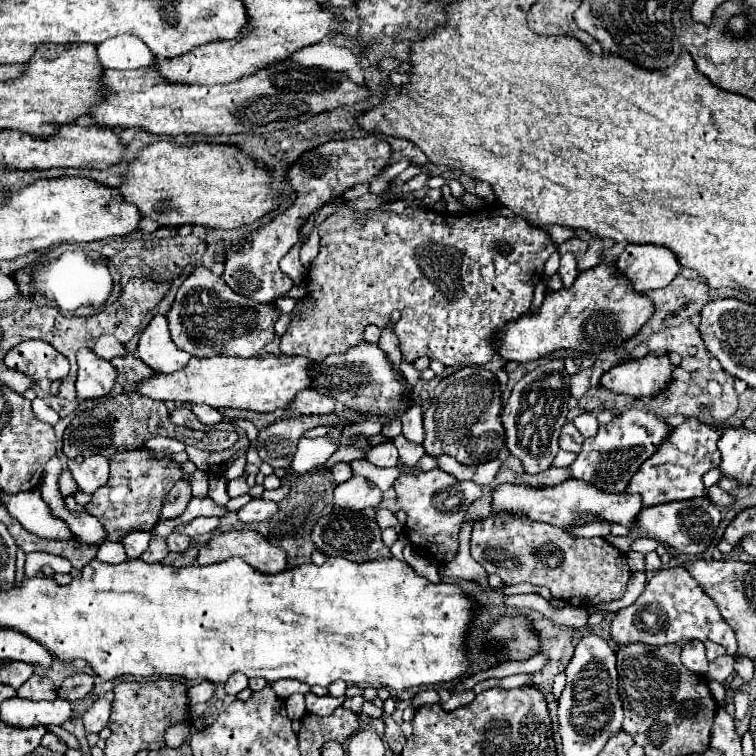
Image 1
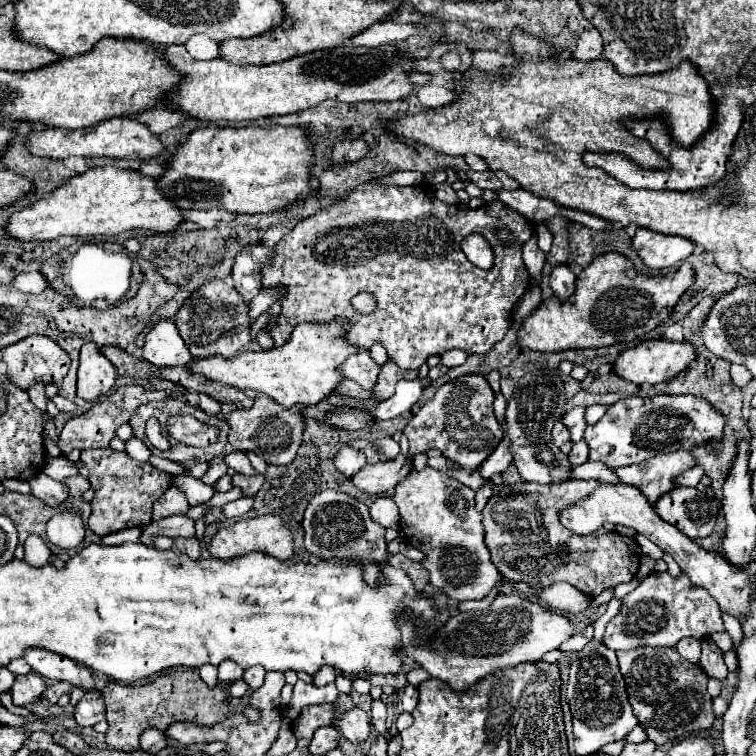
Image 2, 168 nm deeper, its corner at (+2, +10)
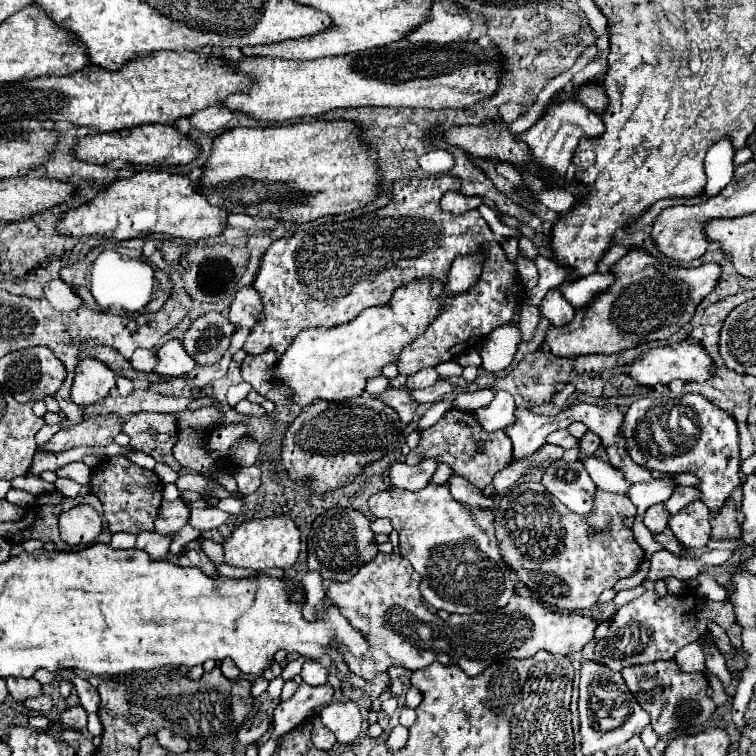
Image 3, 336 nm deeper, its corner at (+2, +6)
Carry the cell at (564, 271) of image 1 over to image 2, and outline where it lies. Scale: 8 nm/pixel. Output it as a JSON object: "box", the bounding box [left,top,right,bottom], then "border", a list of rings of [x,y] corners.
{"box":[551,266,575,302],"border":[[[555,266],[551,272],[551,290],[559,298],[559,302],[567,302],[575,292],[575,274],[565,266]]]}

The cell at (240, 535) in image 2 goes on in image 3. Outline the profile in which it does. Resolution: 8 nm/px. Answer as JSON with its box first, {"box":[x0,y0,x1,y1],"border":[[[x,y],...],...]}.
{"box":[223,516,299,572],"border":[[[273,516],[243,522],[223,544],[225,564],[265,572],[271,568],[291,568],[299,556],[299,530],[289,516]]]}

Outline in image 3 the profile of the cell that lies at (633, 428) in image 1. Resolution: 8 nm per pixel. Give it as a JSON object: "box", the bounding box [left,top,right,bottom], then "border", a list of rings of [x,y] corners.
{"box":[621,394,739,512],"border":[[[695,394],[695,406],[681,404],[679,400],[671,398],[641,398],[635,400],[623,418],[621,436],[625,438],[625,450],[631,460],[643,468],[659,470],[665,474],[679,474],[679,472],[695,472],[699,476],[697,488],[703,492],[703,502],[711,512],[723,506],[725,498],[737,488],[739,482],[739,434],[735,420],[721,408],[713,406],[701,394]]]}

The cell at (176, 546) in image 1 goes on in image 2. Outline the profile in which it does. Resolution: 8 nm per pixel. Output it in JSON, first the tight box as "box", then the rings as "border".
{"box":[175,538,201,560],"border":[[[175,538],[175,548],[187,556],[191,556],[193,560],[201,558],[201,546],[197,538]]]}

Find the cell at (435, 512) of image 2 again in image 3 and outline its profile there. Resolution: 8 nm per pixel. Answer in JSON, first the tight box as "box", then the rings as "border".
{"box":[369,482,515,614],"border":[[[433,482],[417,492],[383,490],[369,498],[369,510],[375,518],[391,520],[393,528],[399,532],[401,556],[421,574],[421,594],[437,610],[447,610],[451,614],[493,612],[503,608],[515,594],[511,572],[499,556],[493,510],[469,504],[463,506],[463,502],[457,502],[449,494],[445,484]]]}

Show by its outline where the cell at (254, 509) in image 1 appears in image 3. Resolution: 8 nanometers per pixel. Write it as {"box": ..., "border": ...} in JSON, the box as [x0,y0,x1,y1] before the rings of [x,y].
{"box":[189,508,231,530],"border":[[[193,508],[191,510],[191,520],[189,524],[199,528],[199,530],[211,530],[211,528],[219,528],[221,524],[227,522],[231,514],[219,510],[219,508]]]}

